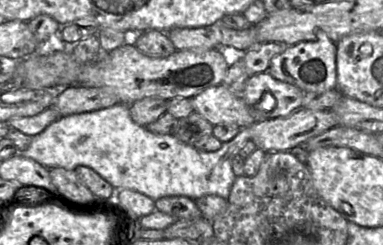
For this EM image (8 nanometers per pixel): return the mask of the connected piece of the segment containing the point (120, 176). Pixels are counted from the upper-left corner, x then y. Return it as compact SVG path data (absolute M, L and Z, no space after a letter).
M119 103L105 109L59 117L43 132L33 136L29 147L18 154L31 158L48 169L74 170L78 166L89 167L113 188L135 190L154 201L167 196L185 196L195 200L204 195L217 195L227 200L236 178L232 170L232 159L248 140L250 130L249 127L244 127L232 140L222 143L217 151L200 151L173 135L155 134L146 127L139 126L131 119L128 105Z

